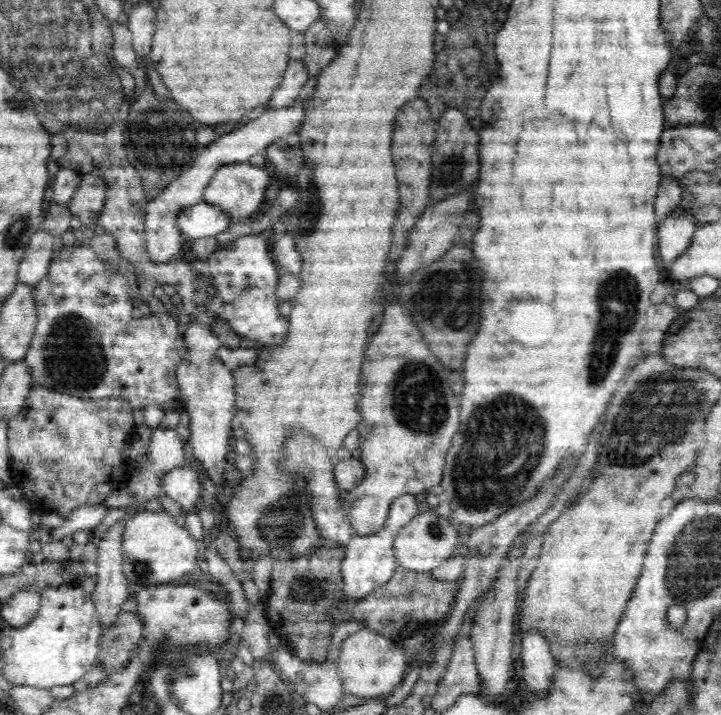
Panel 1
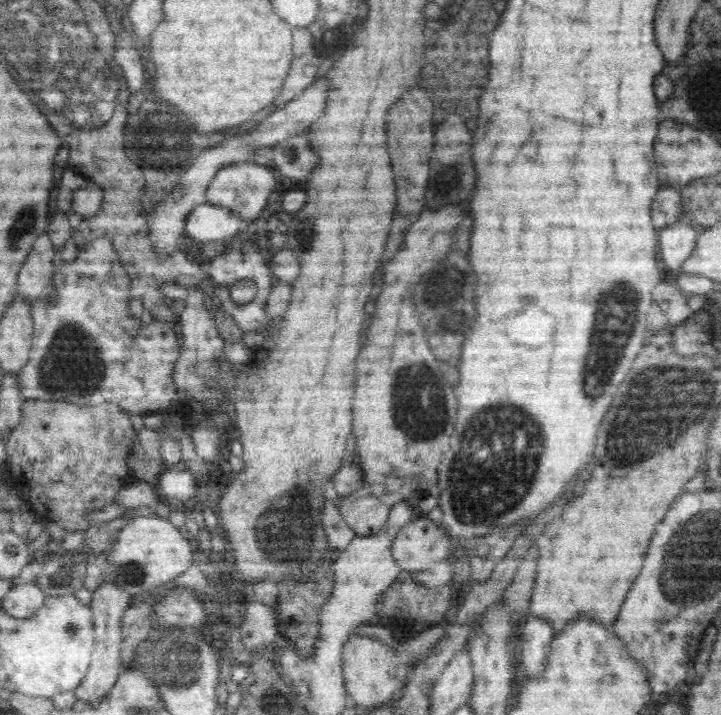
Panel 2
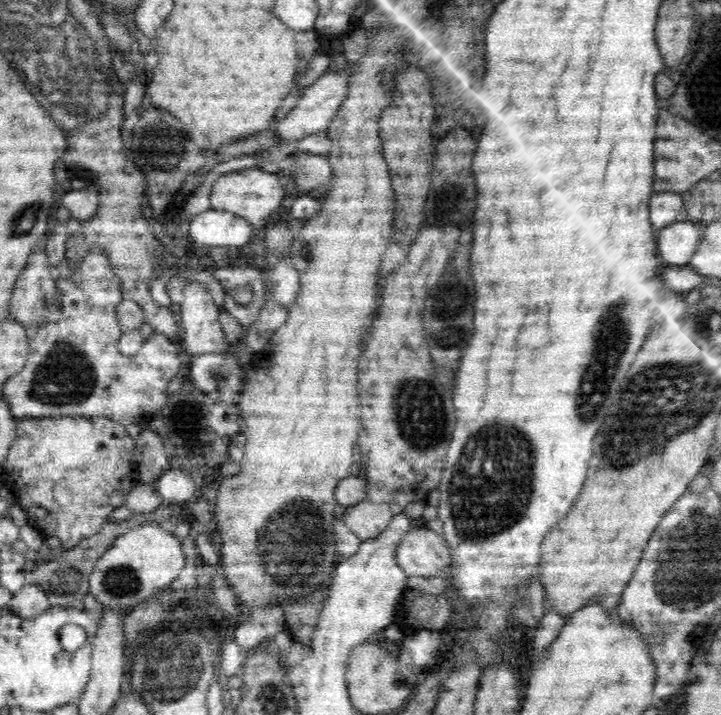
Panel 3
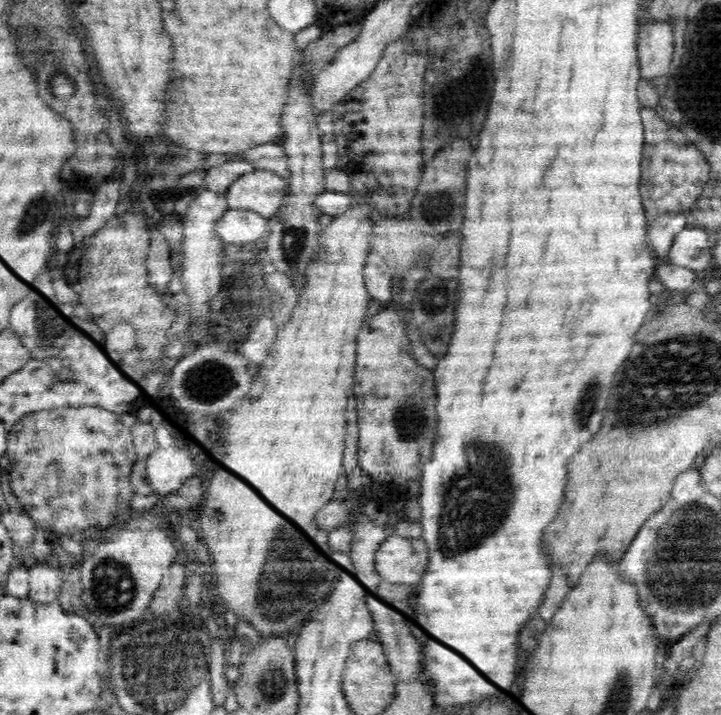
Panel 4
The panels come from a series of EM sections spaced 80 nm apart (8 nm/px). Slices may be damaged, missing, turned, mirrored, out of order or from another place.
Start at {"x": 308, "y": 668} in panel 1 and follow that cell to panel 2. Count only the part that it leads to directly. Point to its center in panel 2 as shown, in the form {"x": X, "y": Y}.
{"x": 367, "y": 569}

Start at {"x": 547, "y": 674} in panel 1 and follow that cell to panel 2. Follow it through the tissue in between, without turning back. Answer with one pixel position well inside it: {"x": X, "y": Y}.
{"x": 537, "y": 637}

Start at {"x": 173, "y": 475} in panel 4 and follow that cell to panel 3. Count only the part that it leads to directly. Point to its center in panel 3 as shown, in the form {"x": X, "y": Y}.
{"x": 177, "y": 488}

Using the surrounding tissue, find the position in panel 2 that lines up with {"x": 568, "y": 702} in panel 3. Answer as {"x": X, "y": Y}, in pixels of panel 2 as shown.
{"x": 563, "y": 701}

